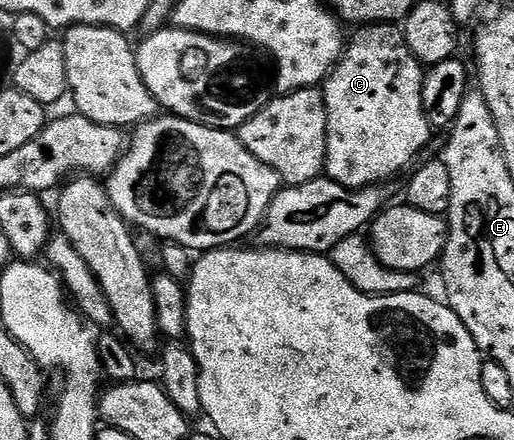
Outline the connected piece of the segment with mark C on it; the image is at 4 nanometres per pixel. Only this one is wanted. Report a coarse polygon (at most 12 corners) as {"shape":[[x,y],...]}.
{"shape":[[362,24],[324,83],[325,177],[394,178],[430,142],[422,63]]}

